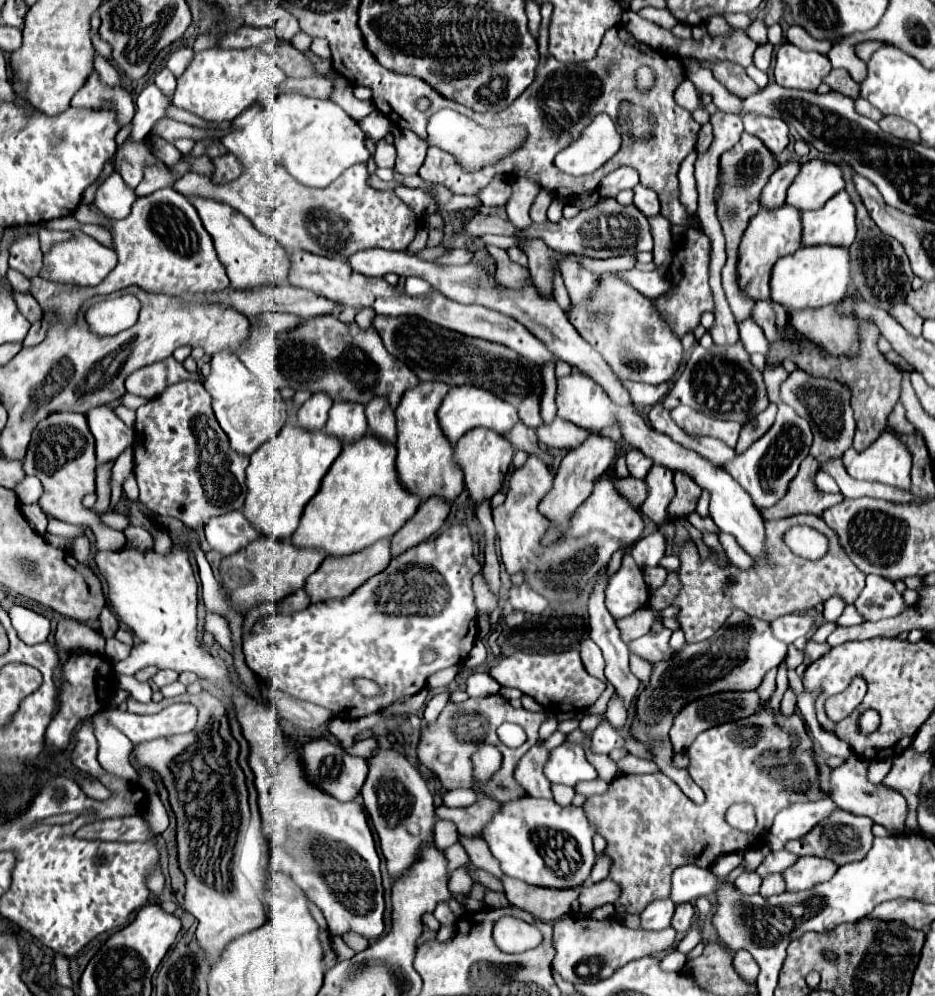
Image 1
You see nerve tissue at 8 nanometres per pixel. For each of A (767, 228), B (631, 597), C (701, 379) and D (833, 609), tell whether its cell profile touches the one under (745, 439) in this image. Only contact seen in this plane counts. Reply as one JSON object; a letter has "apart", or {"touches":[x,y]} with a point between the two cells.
{"A":"apart","B":"apart","C":{"touches":[757,416]},"D":"apart"}

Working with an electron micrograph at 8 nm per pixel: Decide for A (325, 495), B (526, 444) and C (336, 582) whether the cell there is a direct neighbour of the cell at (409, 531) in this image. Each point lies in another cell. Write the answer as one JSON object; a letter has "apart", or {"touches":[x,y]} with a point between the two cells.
{"A":{"touches":[405,522]},"B":"apart","C":{"touches":[389,549]}}

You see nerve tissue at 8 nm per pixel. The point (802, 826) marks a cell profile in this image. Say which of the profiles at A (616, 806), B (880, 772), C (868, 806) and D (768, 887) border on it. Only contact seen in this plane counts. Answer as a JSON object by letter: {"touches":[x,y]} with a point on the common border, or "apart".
{"A":{"touches":[786,807]},"B":"apart","C":{"touches":[833,801]},"D":"apart"}

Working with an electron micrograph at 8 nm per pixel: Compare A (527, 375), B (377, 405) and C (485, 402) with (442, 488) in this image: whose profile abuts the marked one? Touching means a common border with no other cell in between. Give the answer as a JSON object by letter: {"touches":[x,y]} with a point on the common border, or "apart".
{"A":{"touches":[436,381]},"B":{"touches":[395,426]},"C":{"touches":[438,421]}}

